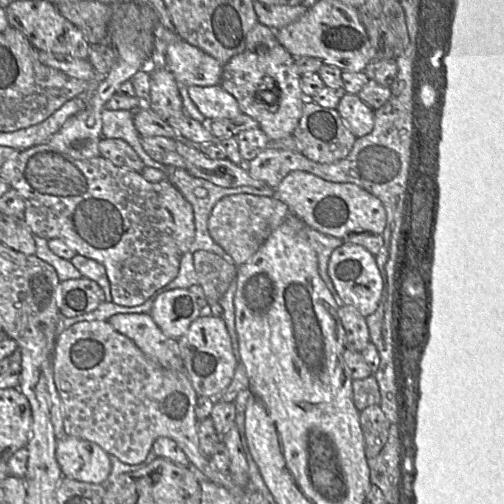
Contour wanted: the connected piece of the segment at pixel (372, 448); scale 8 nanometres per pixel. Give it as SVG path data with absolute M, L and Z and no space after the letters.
M370 405L360 411L359 421L364 437L367 460L376 457L387 442L390 421L379 405Z

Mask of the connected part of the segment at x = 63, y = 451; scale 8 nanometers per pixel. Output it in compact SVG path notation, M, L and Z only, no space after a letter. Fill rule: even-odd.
M73 436L56 441L55 457L63 477L104 484L111 471L109 454L98 444Z

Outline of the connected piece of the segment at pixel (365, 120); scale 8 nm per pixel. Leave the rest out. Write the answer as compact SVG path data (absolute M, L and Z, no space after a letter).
M343 94L337 111L356 138L363 137L373 130L374 110L357 94Z

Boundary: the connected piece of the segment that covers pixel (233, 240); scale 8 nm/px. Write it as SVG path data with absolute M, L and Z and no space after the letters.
M235 194L221 198L213 207L208 219L212 239L240 266L247 262L289 213L288 206L275 197Z

